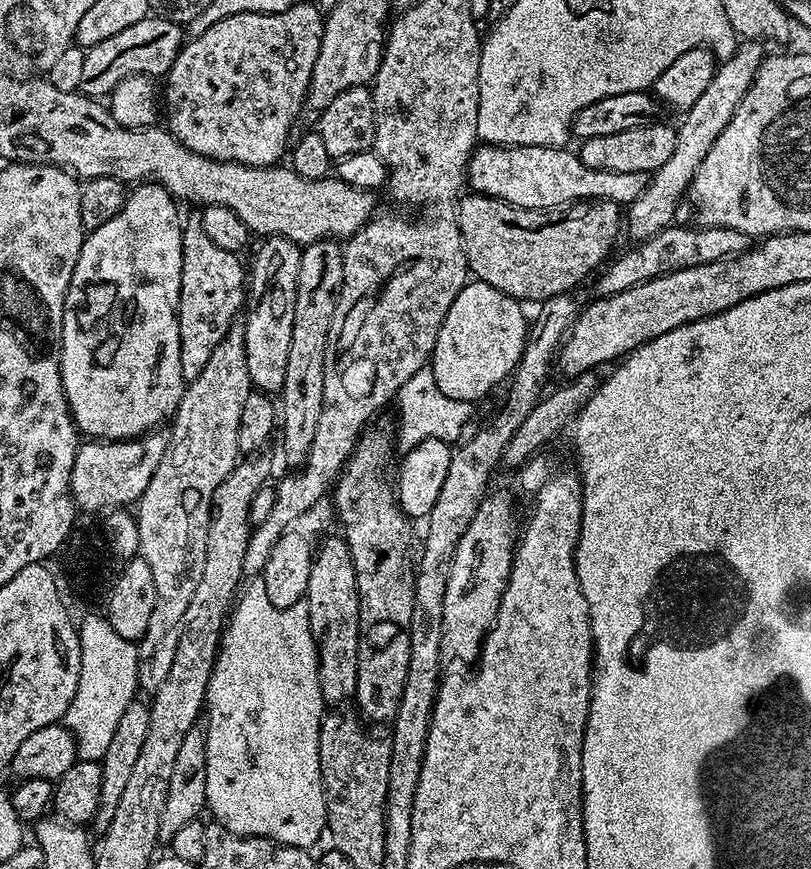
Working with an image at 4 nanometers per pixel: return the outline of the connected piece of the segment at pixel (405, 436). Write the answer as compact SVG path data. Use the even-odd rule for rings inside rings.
M428 366L418 370L418 373L414 374L405 386L402 386L396 399L397 406L400 418L398 430L396 429L396 445L401 453L417 448L422 441L432 437L438 437L440 441L446 441L449 444L459 441L463 437L462 432L474 410L471 403L452 400L445 396L436 384L431 367Z

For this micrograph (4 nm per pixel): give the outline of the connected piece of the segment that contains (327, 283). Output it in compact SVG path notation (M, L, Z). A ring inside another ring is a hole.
M315 240L312 244L303 245L298 270L298 290L294 302L294 334L290 334L290 358L286 358L284 387L278 393L278 416L282 421L282 432L284 428L284 460L292 470L308 463L310 446L314 446L314 433L318 431L318 414L322 414L324 363L330 322L334 318L336 299L340 297L340 287L344 278L344 249L337 241Z

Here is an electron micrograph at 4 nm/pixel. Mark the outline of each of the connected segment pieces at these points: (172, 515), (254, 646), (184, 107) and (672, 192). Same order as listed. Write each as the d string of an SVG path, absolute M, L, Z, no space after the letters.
M233 323L231 330L226 334L226 338L222 338L222 342L218 342L218 347L214 350L214 354L210 354L210 362L206 362L202 374L198 374L198 378L194 378L184 389L184 397L180 399L180 404L176 408L175 416L171 417L170 431L168 432L168 445L166 446L166 454L162 454L162 462L158 462L158 470L154 470L154 478L150 478L150 486L146 486L146 490L141 494L138 501L138 509L135 513L136 525L138 526L138 542L140 543L139 559L146 562L146 566L150 566L150 574L154 574L154 594L156 601L154 602L154 610L150 614L150 622L146 622L146 634L139 637L136 653L138 654L138 682L140 683L139 691L141 693L154 694L158 690L158 686L162 686L162 682L166 678L167 672L170 671L171 664L174 663L174 653L178 651L178 638L182 638L182 618L186 618L186 610L190 606L190 597L194 595L194 590L198 587L198 582L202 578L202 566L206 566L206 534L208 527L212 521L212 499L218 490L218 486L223 480L230 475L232 469L236 467L241 459L242 453L238 446L238 422L242 418L242 406L246 402L248 393L253 391L252 379L250 378L250 370L246 366L246 334L244 333L243 323Z
M252 578L243 585L238 599L230 612L224 639L220 641L220 653L216 656L216 665L206 690L206 800L207 811L212 811L217 821L228 829L233 837L265 836L277 844L295 844L297 846L312 846L317 843L312 837L312 824L326 824L324 815L324 783L320 777L320 722L326 715L326 705L322 690L319 689L319 662L317 660L316 639L313 638L308 617L308 604L305 599L298 601L289 608L275 608L266 598L266 582L262 578Z
M298 2L281 12L243 12L227 16L221 20L212 20L208 24L208 29L201 36L191 37L184 47L174 58L170 70L166 73L168 85L162 88L162 100L168 103L168 121L166 127L182 146L186 146L194 154L200 154L211 160L221 160L234 162L235 164L245 164L255 168L270 168L277 163L280 155L287 153L290 148L288 135L292 132L292 127L296 124L296 119L304 112L304 99L308 96L310 78L314 74L314 62L318 62L318 48L322 46L322 34L324 33L324 22L326 16L315 3Z
M747 40L741 41L737 45L736 55L730 57L728 60L723 61L720 65L717 65L714 78L710 80L708 86L706 86L705 93L701 95L694 102L694 106L688 108L687 112L681 117L681 124L677 125L675 148L667 159L666 164L660 169L651 173L648 185L642 190L642 194L638 194L638 198L633 201L632 204L627 205L626 208L626 232L633 237L633 241L639 242L650 238L654 234L658 234L663 228L673 227L674 221L672 220L676 216L676 211L680 208L680 199L685 199L686 193L691 189L692 179L694 174L698 170L698 166L702 164L702 159L709 153L710 147L717 141L718 136L726 128L730 122L730 118L733 117L734 110L737 109L738 103L745 97L747 90L753 84L753 80L756 77L757 70L760 68L760 64L764 59L764 48L761 41Z

